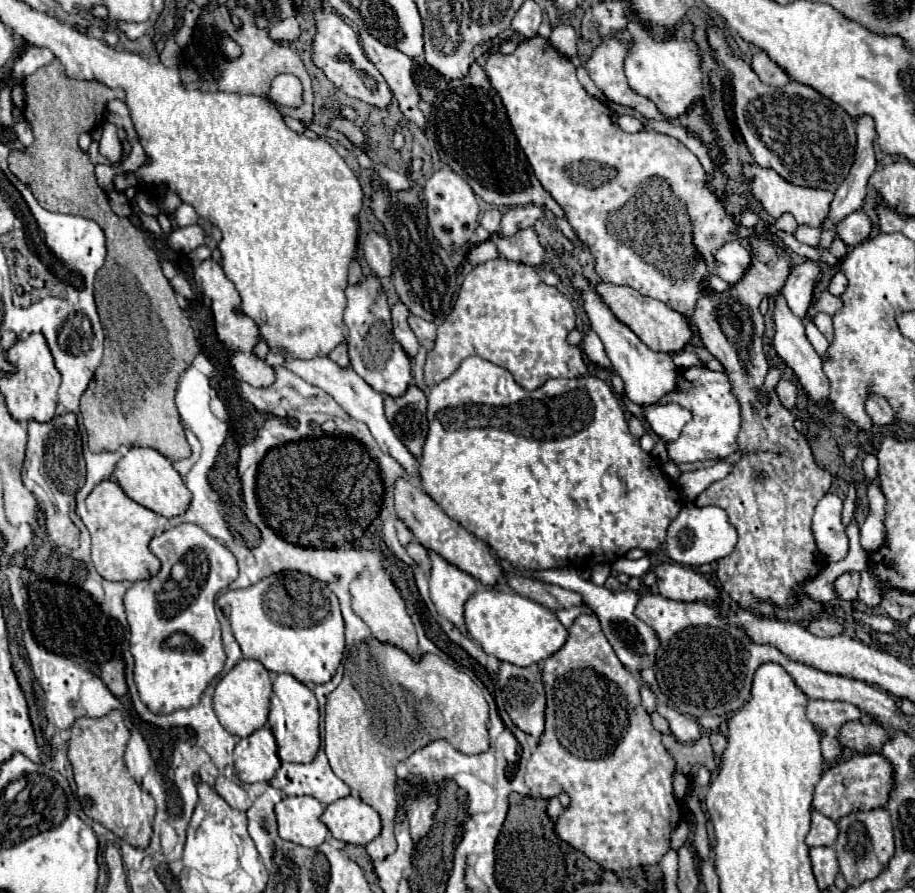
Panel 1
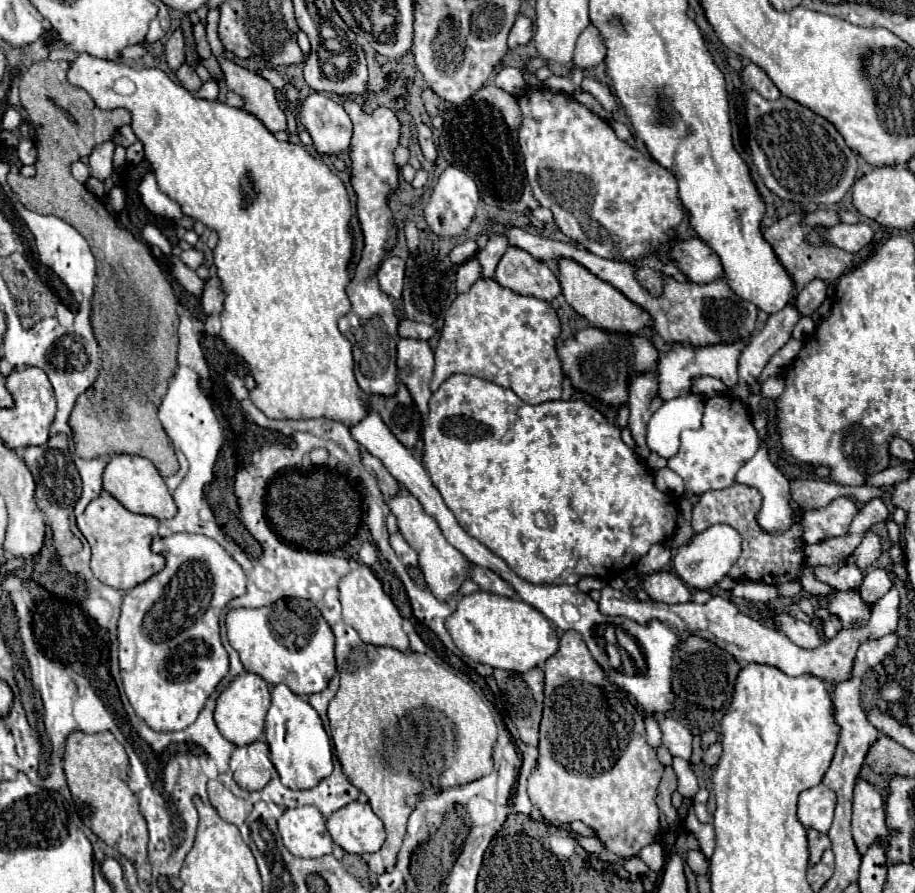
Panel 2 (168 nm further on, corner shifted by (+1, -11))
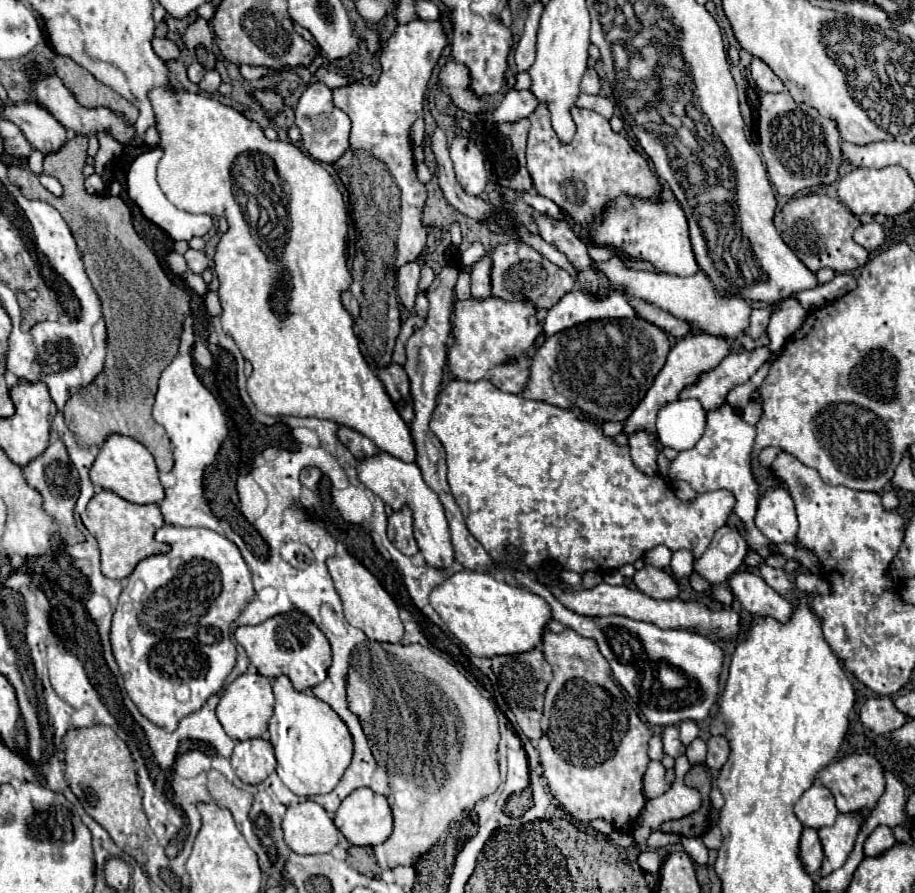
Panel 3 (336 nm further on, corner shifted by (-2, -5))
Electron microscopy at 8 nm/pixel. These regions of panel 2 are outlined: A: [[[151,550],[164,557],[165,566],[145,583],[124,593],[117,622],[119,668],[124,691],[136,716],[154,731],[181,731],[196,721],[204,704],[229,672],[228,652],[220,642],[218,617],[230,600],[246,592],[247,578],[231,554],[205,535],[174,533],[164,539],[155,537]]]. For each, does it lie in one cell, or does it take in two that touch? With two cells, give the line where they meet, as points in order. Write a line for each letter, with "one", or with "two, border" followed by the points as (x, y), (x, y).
A: one

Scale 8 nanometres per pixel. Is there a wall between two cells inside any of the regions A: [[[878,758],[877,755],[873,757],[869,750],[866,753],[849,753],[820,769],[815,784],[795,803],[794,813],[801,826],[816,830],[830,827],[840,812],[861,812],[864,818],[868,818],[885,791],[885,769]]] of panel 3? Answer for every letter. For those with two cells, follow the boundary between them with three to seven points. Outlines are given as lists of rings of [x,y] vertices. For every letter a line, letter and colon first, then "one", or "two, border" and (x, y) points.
A: two, border (816, 782), (822, 784), (831, 793), (836, 809), (839, 812)

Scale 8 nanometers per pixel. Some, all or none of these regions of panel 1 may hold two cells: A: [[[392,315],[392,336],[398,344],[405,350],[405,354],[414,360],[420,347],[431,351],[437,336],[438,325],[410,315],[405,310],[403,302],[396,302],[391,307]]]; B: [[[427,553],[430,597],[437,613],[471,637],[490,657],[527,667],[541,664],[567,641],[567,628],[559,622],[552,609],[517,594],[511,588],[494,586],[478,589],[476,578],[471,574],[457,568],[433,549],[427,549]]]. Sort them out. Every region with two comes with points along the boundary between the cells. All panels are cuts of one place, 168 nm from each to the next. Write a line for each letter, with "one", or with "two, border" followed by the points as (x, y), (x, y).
A: two, border (409, 314), (407, 317), (408, 326), (420, 346)
B: two, border (478, 590), (464, 602), (463, 621), (468, 634)

